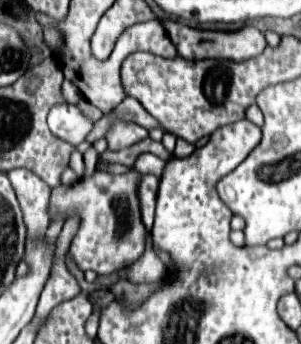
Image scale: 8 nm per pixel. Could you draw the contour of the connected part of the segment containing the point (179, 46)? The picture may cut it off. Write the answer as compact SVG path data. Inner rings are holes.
M164 20L162 22L170 40L174 42L178 56L186 58L186 60L206 60L206 58L214 58L214 60L232 60L232 62L246 62L246 58L256 58L258 54L262 54L262 50L266 48L266 38L260 30L246 26L238 32L210 32L210 30L194 30L188 28L180 22L172 22L172 20Z

